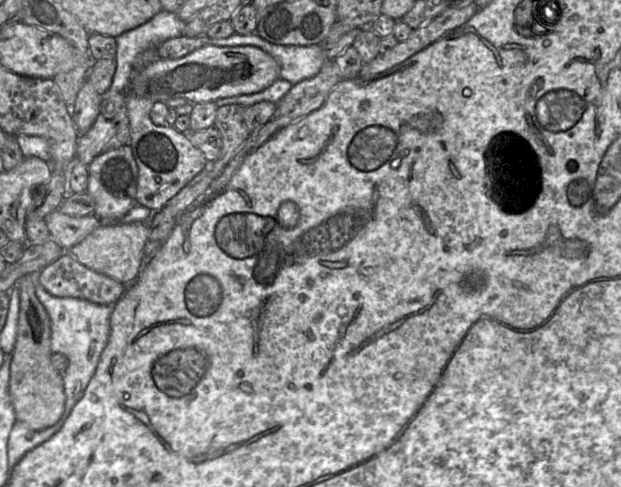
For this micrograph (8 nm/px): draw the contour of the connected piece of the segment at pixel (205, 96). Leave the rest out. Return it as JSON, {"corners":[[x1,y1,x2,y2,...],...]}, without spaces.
{"corners":[[211,46,201,48,178,59,160,58,133,71,128,90,153,102,184,98,189,103,204,103,239,95,257,93,280,77,280,66,268,53,253,46]]}

